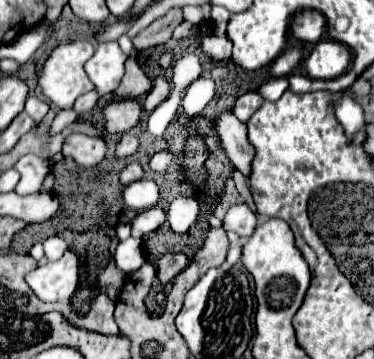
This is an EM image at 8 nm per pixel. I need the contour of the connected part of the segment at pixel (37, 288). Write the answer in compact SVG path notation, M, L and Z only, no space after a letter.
M66 250L60 260L46 262L32 270L26 282L44 302L68 300L80 284L80 258L74 250Z

